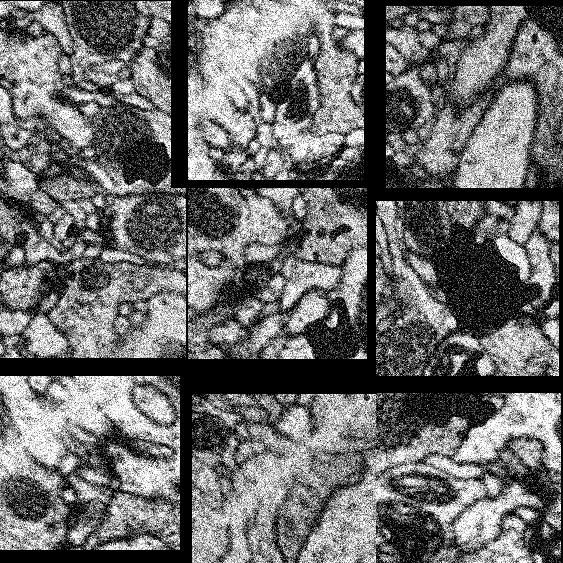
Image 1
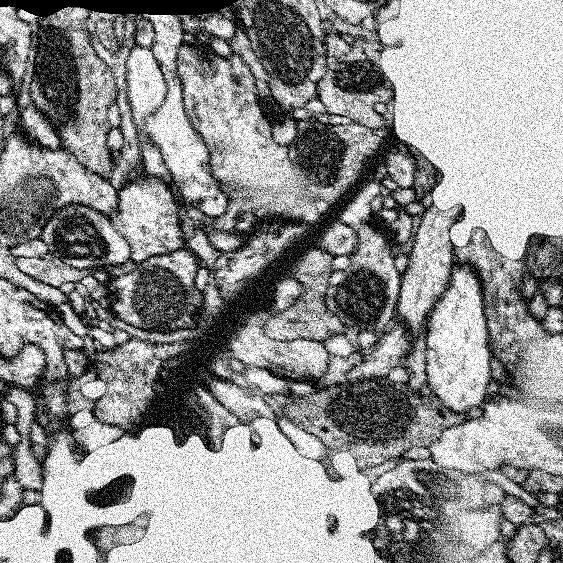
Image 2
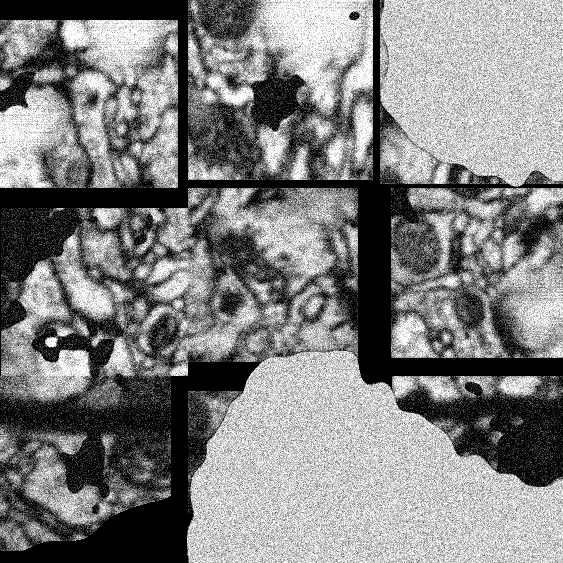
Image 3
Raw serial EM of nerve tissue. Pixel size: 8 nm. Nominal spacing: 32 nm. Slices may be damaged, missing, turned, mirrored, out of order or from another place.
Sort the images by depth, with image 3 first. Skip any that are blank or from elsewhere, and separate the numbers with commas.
3, 1, 2

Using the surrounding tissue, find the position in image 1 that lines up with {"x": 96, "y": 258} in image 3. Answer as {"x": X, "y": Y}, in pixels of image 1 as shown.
{"x": 475, "y": 19}

